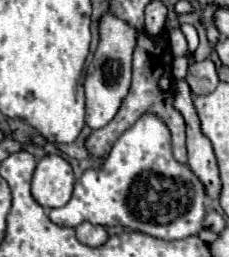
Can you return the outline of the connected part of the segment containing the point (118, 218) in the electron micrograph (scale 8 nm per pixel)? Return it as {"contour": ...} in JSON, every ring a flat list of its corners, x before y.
{"contour":[[146,112,116,140,100,168,84,170,70,202,64,208,48,210,48,216,58,226,74,228,82,222,92,222,100,226,124,226,162,240,182,240,204,228,206,198,206,188,190,166,174,160,172,134,166,122]]}

